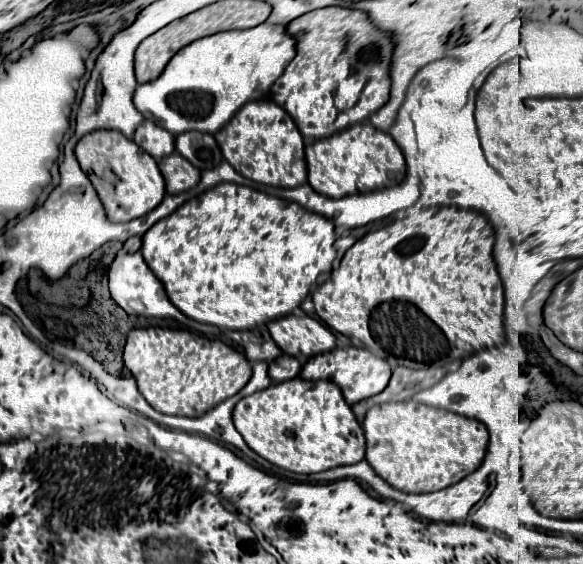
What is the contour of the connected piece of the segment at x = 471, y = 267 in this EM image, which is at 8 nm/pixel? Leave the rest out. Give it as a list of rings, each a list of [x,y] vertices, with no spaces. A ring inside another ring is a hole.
[[[454,206],[438,208],[438,210],[430,208],[430,210],[424,210],[424,212],[406,216],[402,220],[394,220],[392,224],[388,224],[380,230],[368,232],[352,248],[346,250],[346,254],[340,262],[340,268],[334,270],[330,274],[330,279],[318,286],[316,292],[312,294],[316,314],[332,330],[336,330],[344,336],[350,336],[350,338],[358,338],[370,352],[374,352],[374,356],[386,360],[390,366],[406,366],[406,368],[444,366],[444,368],[450,368],[456,362],[472,356],[474,352],[478,352],[482,348],[492,348],[492,346],[500,346],[500,344],[506,342],[506,330],[504,330],[504,322],[502,322],[504,286],[502,286],[502,280],[496,272],[496,264],[494,264],[494,258],[492,258],[492,248],[494,248],[494,230],[492,230],[490,222],[486,220],[486,216],[482,216],[476,210],[458,210]]]

